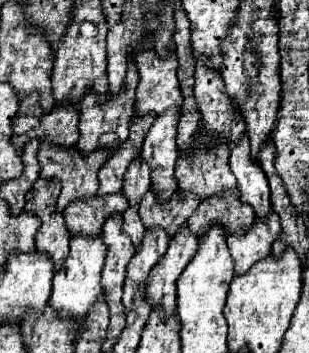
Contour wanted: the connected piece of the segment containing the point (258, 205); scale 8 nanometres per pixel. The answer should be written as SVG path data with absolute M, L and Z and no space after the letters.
M246 135L232 147L230 169L238 179L240 201L246 205L252 205L258 219L266 219L268 213L272 211L268 179L262 167L258 167L258 163L250 159L250 145Z

